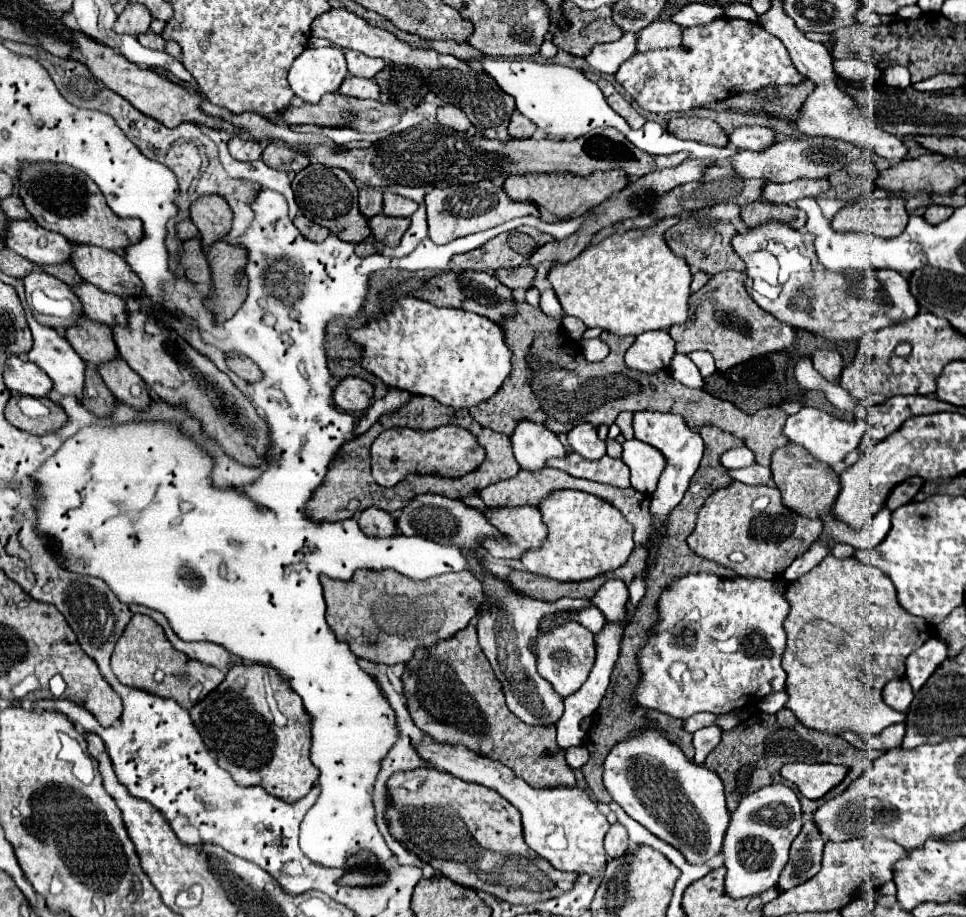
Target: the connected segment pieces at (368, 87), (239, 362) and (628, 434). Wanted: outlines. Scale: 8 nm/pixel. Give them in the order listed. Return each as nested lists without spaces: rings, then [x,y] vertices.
[[[347,76],[345,84],[341,84],[339,94],[353,96],[353,98],[371,98],[379,100],[379,86],[375,80],[361,80],[355,76]]]
[[[239,354],[235,358],[227,358],[227,364],[239,378],[243,378],[247,382],[259,382],[263,378],[263,372],[259,370],[259,366],[243,354]]]
[[[621,412],[615,420],[615,424],[621,428],[621,434],[625,436],[625,440],[631,440],[633,438],[633,428],[631,428],[631,418],[633,414],[631,412]]]

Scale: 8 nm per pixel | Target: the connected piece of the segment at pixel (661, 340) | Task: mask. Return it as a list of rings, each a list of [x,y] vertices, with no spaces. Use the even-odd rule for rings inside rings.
[[[665,330],[643,332],[635,338],[629,352],[625,354],[626,365],[631,370],[655,374],[671,364],[675,354],[675,342]]]

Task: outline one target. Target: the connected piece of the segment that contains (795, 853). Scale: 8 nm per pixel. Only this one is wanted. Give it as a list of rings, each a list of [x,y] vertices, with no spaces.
[[[807,820],[799,832],[799,836],[791,844],[789,862],[781,872],[779,878],[779,890],[789,890],[797,884],[803,884],[811,876],[815,876],[821,870],[823,860],[823,846],[825,840],[821,838],[821,832],[813,820]]]

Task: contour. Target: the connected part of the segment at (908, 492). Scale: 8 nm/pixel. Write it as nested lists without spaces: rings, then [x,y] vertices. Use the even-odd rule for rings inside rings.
[[[911,476],[909,480],[897,484],[897,486],[889,492],[889,496],[887,496],[887,504],[885,504],[885,506],[887,506],[889,510],[895,510],[897,506],[907,504],[907,502],[917,494],[917,490],[921,488],[921,484],[923,484],[923,480],[921,480],[919,476]]]

